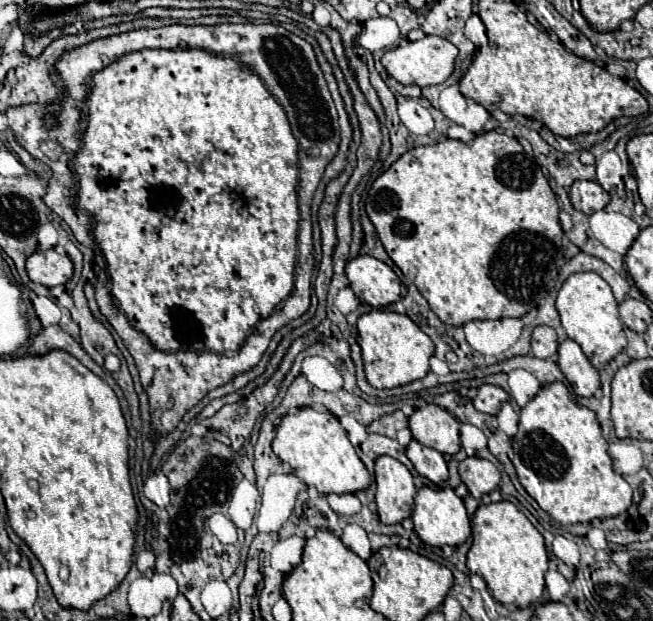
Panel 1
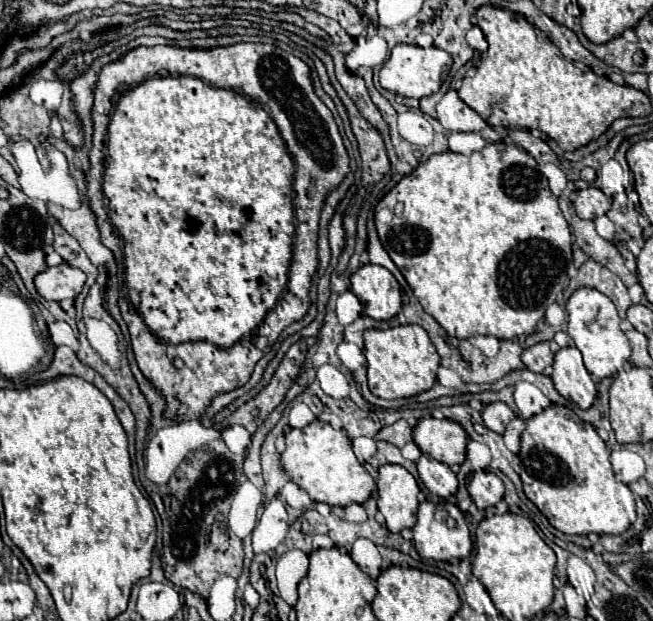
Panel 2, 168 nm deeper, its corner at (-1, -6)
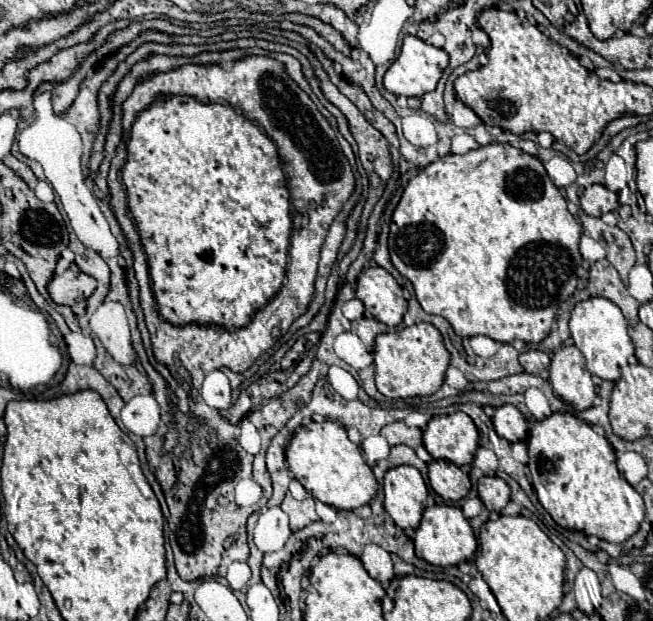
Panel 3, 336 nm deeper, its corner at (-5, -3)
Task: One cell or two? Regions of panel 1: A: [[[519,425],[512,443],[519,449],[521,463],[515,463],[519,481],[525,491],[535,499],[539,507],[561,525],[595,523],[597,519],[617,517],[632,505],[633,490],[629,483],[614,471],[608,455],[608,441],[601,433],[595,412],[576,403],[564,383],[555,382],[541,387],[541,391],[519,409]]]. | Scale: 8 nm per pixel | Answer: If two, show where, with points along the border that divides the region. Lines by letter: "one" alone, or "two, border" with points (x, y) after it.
A: one

